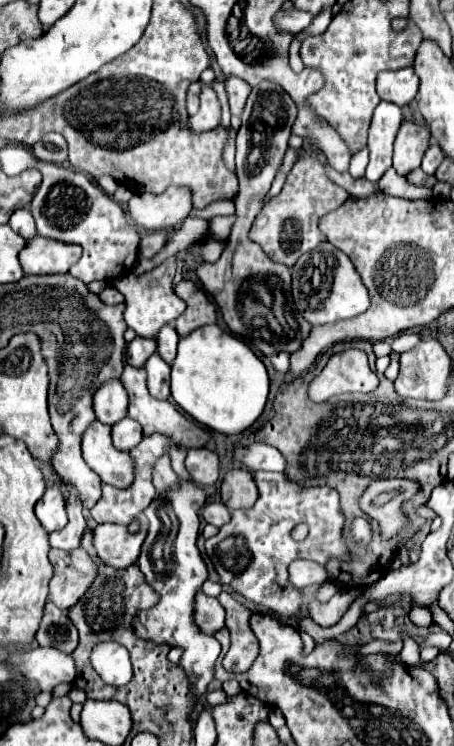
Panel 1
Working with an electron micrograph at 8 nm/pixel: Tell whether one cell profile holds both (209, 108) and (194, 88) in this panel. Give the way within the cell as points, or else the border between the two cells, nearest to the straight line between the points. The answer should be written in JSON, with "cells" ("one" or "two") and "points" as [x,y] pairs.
{"cells":"two","points":[[188,116],[195,115],[195,113],[197,113],[197,111],[199,110],[200,92],[202,89],[202,84]]}

